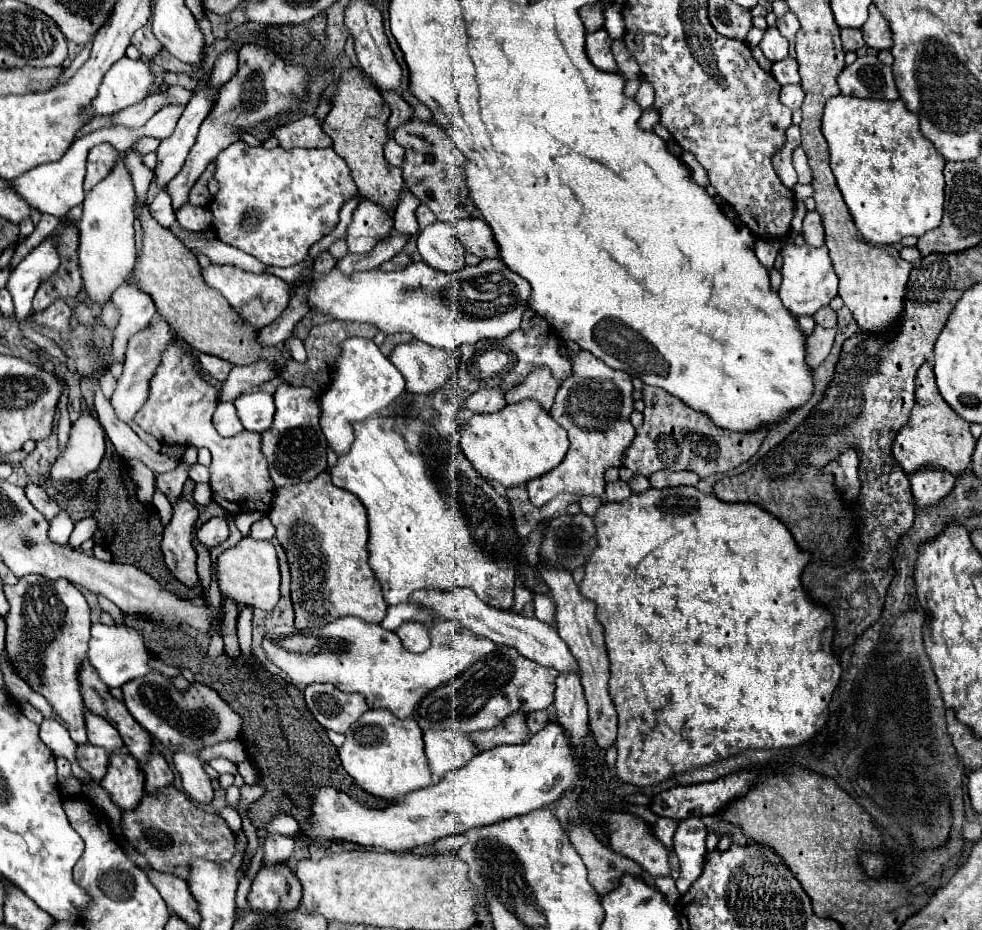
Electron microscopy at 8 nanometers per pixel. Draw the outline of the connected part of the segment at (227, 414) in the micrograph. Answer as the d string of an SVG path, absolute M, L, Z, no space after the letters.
M219 402L217 404L217 410L213 414L213 424L215 424L217 432L221 436L227 436L227 438L237 436L237 434L241 434L245 430L241 426L241 420L237 416L237 410L235 410L233 402Z

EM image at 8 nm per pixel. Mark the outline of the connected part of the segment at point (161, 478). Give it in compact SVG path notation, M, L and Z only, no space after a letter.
M179 464L175 470L159 474L157 476L157 488L161 492L165 492L167 496L177 498L181 494L181 490L183 490L183 484L187 482L189 468L191 468L191 464Z

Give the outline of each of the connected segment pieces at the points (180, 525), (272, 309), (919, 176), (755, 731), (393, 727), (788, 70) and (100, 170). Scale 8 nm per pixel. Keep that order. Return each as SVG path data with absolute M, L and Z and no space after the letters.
M179 496L173 504L173 516L165 526L161 550L167 568L185 584L193 586L197 580L197 552L191 544L195 532L195 520L199 512L195 502Z
M209 266L203 270L203 278L211 288L221 292L231 308L243 318L243 322L255 326L255 330L261 330L279 318L279 314L287 308L293 290L291 284L273 274L251 274L235 266Z
M835 96L825 106L823 136L829 144L831 170L845 204L863 238L871 244L897 244L905 236L923 236L937 228L943 216L943 156L921 134L919 118L909 112L903 100L873 100L857 96Z
M677 486L655 490L649 488L643 494L633 494L623 502L607 502L599 508L595 516L599 548L591 554L585 568L585 578L579 586L581 596L591 600L599 612L603 612L605 644L611 662L609 694L617 708L619 732L617 732L617 776L623 782L647 788L657 786L663 780L685 774L695 768L705 768L717 764L723 758L733 758L745 750L779 750L795 748L809 742L819 734L829 720L829 702L835 688L839 686L841 666L831 652L833 644L833 616L819 602L811 600L799 584L799 576L811 560L811 552L799 552L795 538L791 538L789 528L763 508L755 504L727 504L713 494L703 494L695 486Z
M369 710L367 714L363 714L355 724L351 724L351 728L345 732L345 742L339 748L339 758L341 764L345 768L345 772L369 794L379 796L379 798L401 798L409 792L415 792L423 786L431 784L431 774L427 768L427 758L423 752L423 732L421 728L415 724L415 720L399 720L397 716L393 716L387 710Z
M785 58L781 62L775 62L771 68L771 74L779 84L795 84L799 82L799 66L795 58Z
M107 142L91 148L89 156L87 156L85 190L91 190L97 182L101 182L111 172L111 168L117 164L119 156L121 154L111 144L107 144Z

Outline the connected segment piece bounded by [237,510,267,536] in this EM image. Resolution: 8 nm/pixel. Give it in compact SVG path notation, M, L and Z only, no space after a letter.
M251 510L251 512L239 514L239 516L237 516L237 528L241 530L243 536L249 536L249 528L251 528L257 520L263 520L263 518L267 518L267 512L259 512L259 510Z

